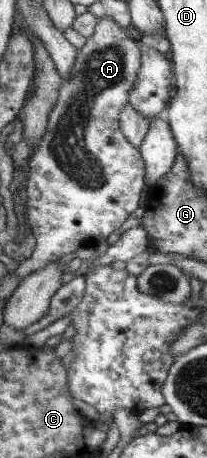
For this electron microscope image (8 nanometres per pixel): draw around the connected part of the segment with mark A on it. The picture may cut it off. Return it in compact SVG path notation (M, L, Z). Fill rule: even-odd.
M104 17L100 19L96 34L88 39L88 45L80 50L78 55L78 63L74 67L74 77L70 81L64 81L62 89L60 89L60 101L58 105L54 107L50 115L50 127L48 127L48 133L46 133L44 142L40 145L40 148L34 153L30 165L32 167L31 177L29 184L27 185L28 191L28 205L29 205L29 225L40 243L38 243L38 249L34 253L32 259L24 261L22 266L18 267L18 274L28 277L33 276L34 273L41 271L46 266L52 264L52 262L74 253L74 251L80 251L84 247L98 247L99 241L106 241L112 233L116 233L122 223L128 220L128 217L138 209L138 203L140 203L140 193L144 191L144 163L145 160L141 157L141 151L133 147L132 143L125 137L124 130L122 129L122 108L126 107L129 96L133 92L134 84L137 83L138 69L140 67L140 49L138 49L138 43L134 39L130 39L126 35L124 28L114 20L114 18Z

